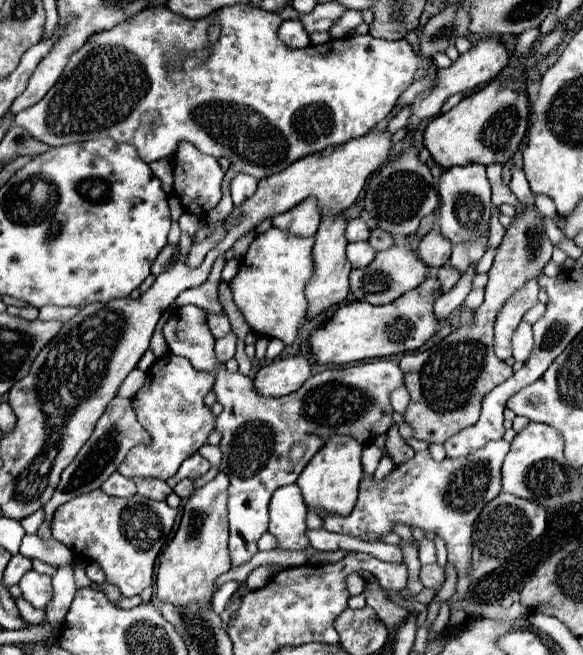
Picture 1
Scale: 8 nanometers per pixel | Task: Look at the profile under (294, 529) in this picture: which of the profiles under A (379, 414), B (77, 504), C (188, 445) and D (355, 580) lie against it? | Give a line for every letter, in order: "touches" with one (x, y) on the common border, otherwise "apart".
A: touches (270, 500)
B: apart
C: apart
D: apart

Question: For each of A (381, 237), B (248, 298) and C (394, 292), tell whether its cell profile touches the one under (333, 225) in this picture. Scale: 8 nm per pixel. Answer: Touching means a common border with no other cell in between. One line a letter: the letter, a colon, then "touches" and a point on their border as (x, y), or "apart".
A: apart
B: touches (309, 279)
C: touches (348, 279)

